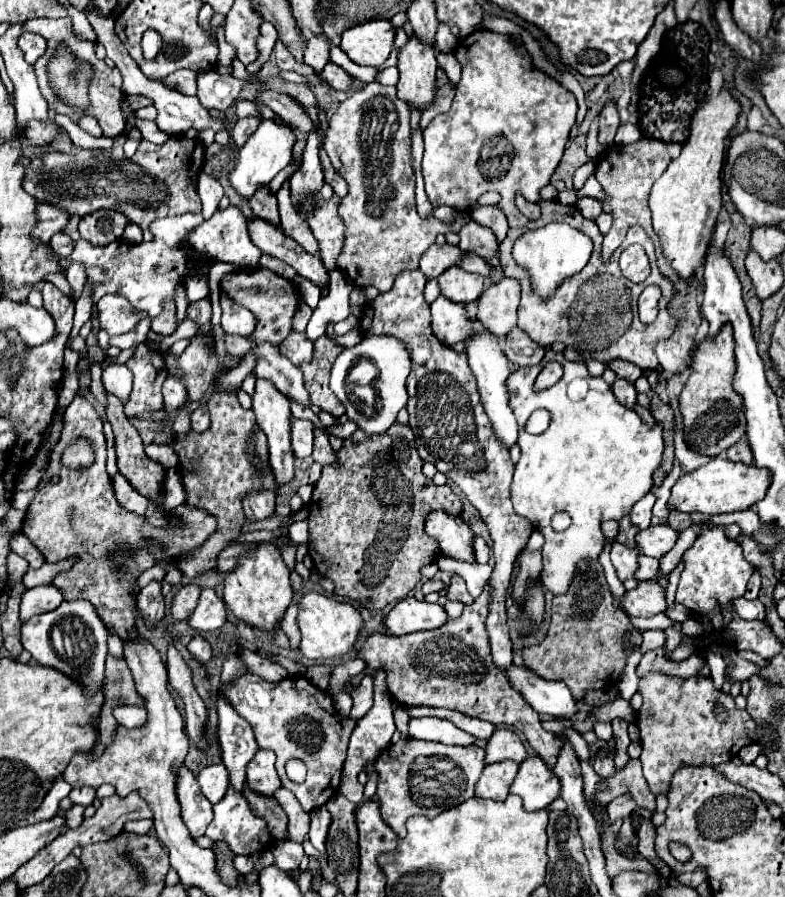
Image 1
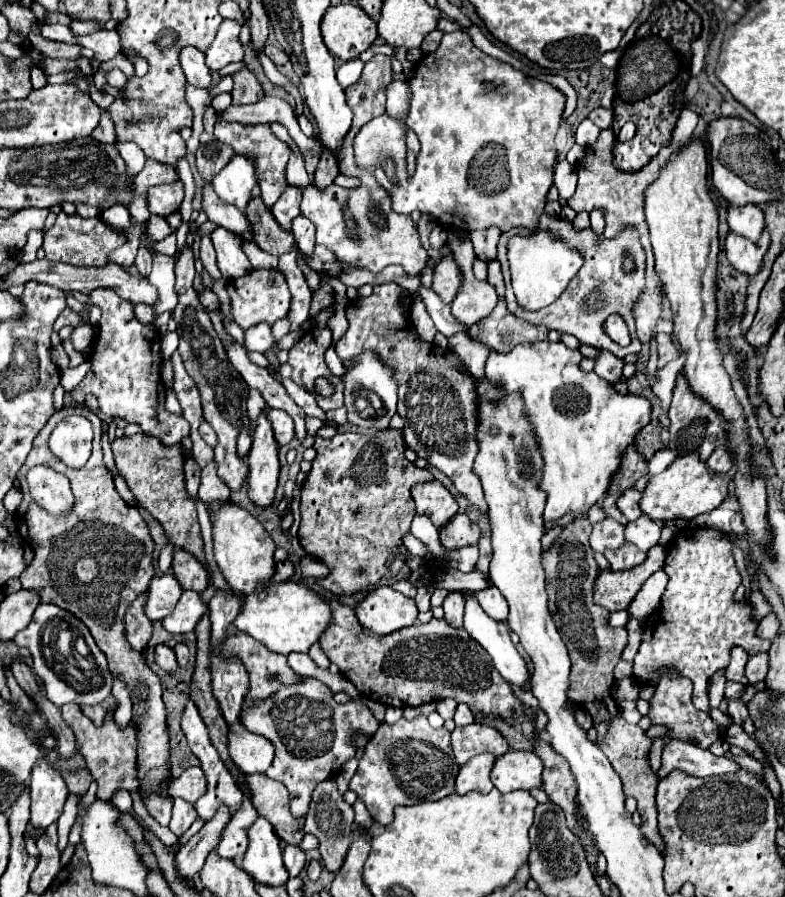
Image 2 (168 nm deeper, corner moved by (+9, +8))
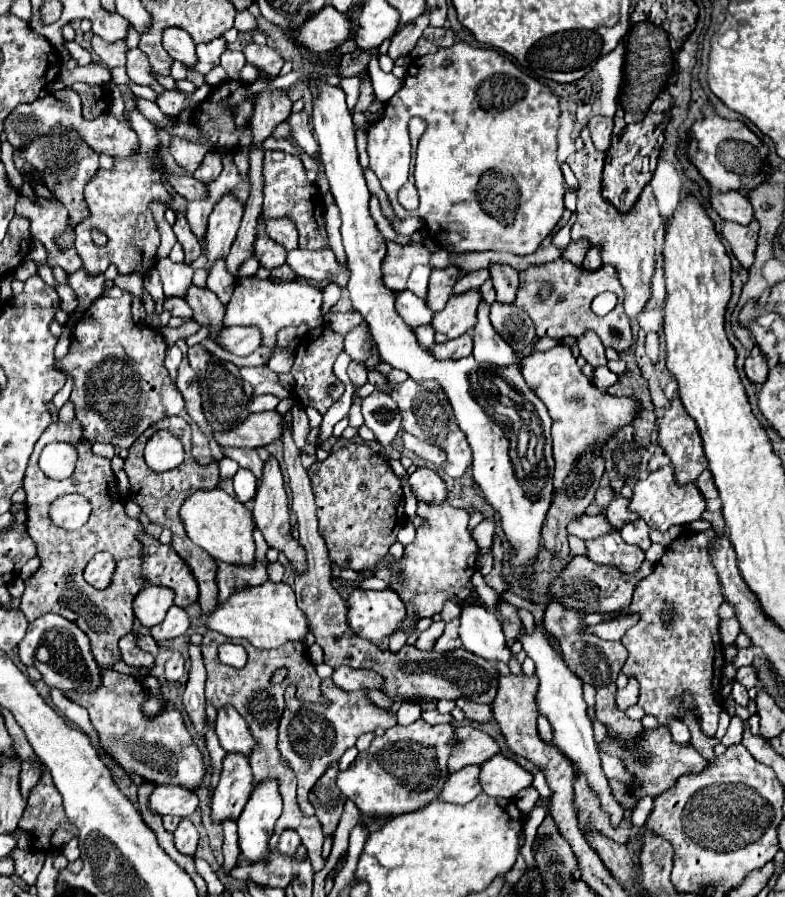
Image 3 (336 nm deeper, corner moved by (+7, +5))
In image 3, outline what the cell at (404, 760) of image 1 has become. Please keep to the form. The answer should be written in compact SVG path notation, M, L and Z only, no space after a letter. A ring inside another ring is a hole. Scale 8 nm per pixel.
M416 720L410 726L396 724L384 736L374 738L366 752L348 766L348 770L338 774L338 788L346 798L350 798L364 816L370 818L394 818L404 812L416 812L436 800L442 786L450 778L448 758L458 740L454 740L452 724L428 724L426 720Z

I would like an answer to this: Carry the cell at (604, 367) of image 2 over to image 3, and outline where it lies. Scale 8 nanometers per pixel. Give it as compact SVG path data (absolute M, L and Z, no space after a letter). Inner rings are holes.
M586 332L584 336L578 338L578 350L580 350L580 354L588 360L588 364L594 366L594 368L608 364L606 348L604 348L604 344L600 342L600 338L594 336L594 332Z

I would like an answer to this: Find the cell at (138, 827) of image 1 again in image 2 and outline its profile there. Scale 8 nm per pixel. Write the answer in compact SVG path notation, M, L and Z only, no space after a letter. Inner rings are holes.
M120 789L120 791L116 791L114 795L112 795L112 799L110 799L114 805L118 805L124 813L128 813L130 809L132 809L132 799L130 799L130 793L128 791L124 791L124 789Z

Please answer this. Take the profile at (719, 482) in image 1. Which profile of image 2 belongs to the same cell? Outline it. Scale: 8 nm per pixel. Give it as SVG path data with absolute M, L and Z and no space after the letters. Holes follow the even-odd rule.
M688 453L678 457L666 471L648 479L646 489L642 491L640 509L654 521L674 521L674 519L694 519L700 513L708 513L716 509L728 495L732 483L732 475L728 477L712 477L704 463L698 461L696 453Z

